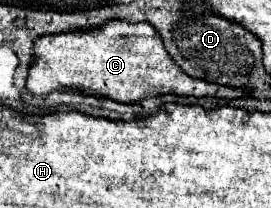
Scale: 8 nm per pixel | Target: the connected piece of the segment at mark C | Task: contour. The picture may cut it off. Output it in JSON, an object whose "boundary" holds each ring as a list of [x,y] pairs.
{"boundary":[[[108,20],[102,26],[94,26],[88,30],[72,30],[72,32],[62,32],[62,34],[48,34],[40,36],[34,40],[34,58],[28,68],[28,78],[26,78],[26,90],[34,96],[48,96],[52,92],[80,92],[80,94],[96,94],[104,98],[112,98],[116,102],[126,102],[126,104],[136,104],[144,98],[152,96],[166,96],[166,94],[176,94],[176,96],[218,96],[226,100],[234,98],[244,98],[250,96],[252,92],[248,88],[230,88],[230,86],[220,86],[212,84],[200,78],[188,76],[168,54],[164,48],[160,34],[156,28],[152,28],[148,22],[126,22],[126,20]]]}

